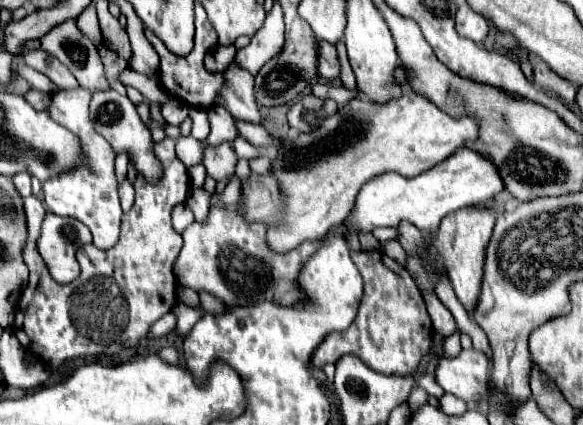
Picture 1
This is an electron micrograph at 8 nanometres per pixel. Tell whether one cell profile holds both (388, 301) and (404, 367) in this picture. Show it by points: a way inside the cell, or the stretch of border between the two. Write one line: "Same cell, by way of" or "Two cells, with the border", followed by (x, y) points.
Same cell, by way of (396, 324), (399, 364)

